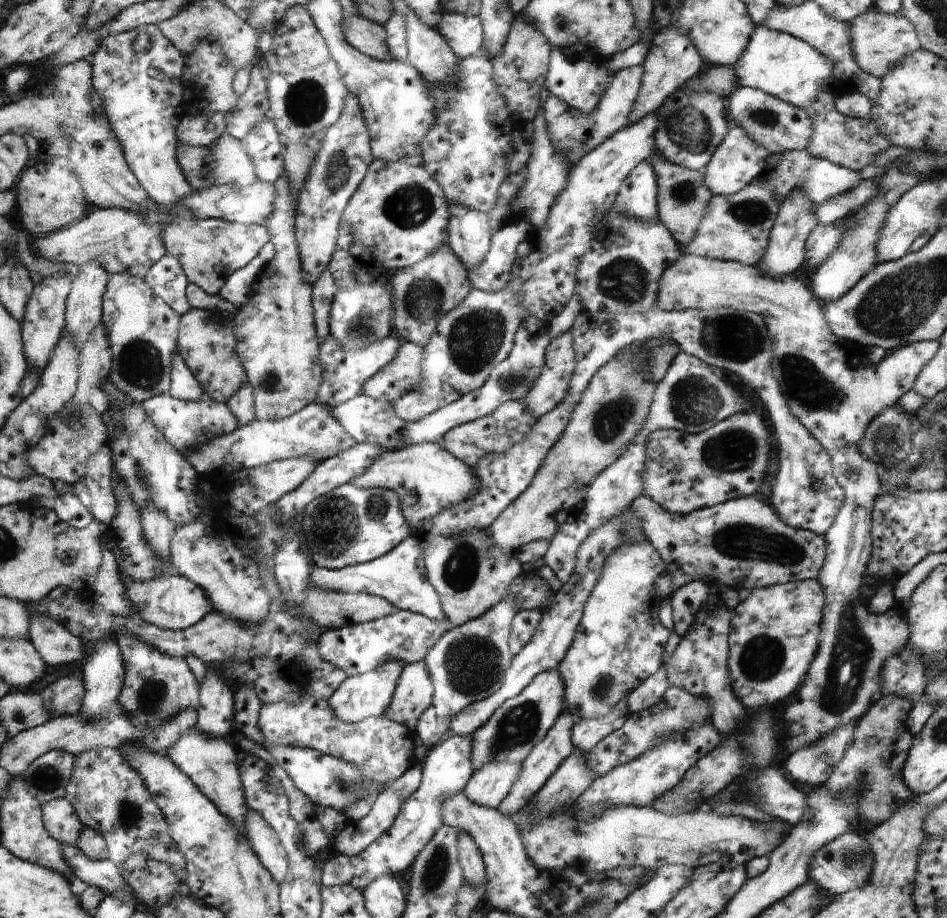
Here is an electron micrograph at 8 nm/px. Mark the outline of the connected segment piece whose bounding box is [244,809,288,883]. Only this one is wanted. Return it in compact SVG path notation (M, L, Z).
M250 809L244 832L253 845L253 851L260 857L261 863L273 873L279 883L284 880L288 872L288 854L282 848L282 843L274 829L258 812Z

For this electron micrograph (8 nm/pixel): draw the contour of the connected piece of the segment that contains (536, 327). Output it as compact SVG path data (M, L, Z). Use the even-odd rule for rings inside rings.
M538 316L525 318L525 322L518 327L516 341L513 343L508 358L494 368L492 374L486 379L484 386L478 391L469 392L468 395L462 396L456 403L449 404L444 408L438 408L436 412L432 412L430 416L424 416L422 420L406 422L404 428L402 428L402 436L404 436L406 445L438 443L442 436L448 434L450 430L458 425L492 414L504 403L523 401L529 395L529 392L533 390L534 383L537 382L538 376L541 375L547 363L546 352L549 351L549 344L552 342L548 330L549 326L549 321L538 320Z

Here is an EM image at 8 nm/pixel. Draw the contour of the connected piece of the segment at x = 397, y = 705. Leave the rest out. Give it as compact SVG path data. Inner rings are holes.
M424 660L408 664L404 666L385 715L414 732L421 716L433 705L433 694L429 665Z

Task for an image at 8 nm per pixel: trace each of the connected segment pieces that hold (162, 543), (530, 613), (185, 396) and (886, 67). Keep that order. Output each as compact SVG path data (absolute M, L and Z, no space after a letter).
M156 504L144 510L144 524L146 524L146 536L150 536L150 544L154 545L156 552L164 558L173 558L174 535L176 525L174 521Z
M541 609L521 610L513 619L509 636L509 649L516 656L533 640L542 619Z
M181 354L174 360L173 387L170 393L179 399L196 402L204 400L206 394L197 373L190 368Z
M870 9L864 15L848 21L853 32L853 50L857 64L864 72L870 73L879 79L884 78L906 56L912 52L925 50L922 47L917 26L912 24L902 14L886 14L876 9Z

